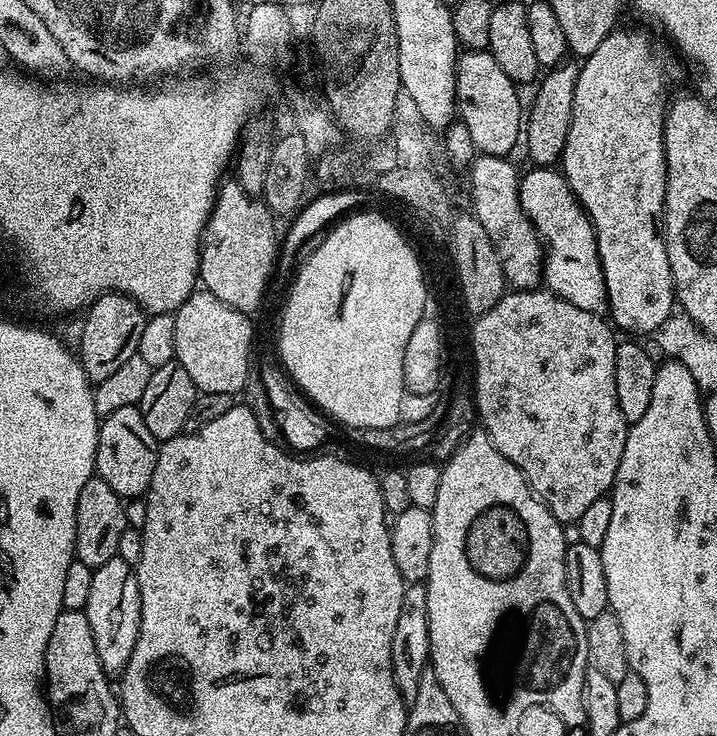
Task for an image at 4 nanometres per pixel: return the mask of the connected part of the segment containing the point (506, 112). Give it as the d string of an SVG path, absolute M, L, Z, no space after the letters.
M470 52L459 53L456 62L456 106L458 118L466 122L470 129L470 138L474 138L477 153L486 156L507 157L508 151L522 140L522 114L520 118L520 96L518 85L506 73L502 66L494 62L492 53Z

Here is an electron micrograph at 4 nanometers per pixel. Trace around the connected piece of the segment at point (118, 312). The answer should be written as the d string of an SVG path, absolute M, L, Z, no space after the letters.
M110 291L98 297L86 312L85 330L78 355L80 365L89 380L99 382L110 378L126 358L136 355L138 338L142 338L142 326L146 313L137 300L124 295L123 292Z

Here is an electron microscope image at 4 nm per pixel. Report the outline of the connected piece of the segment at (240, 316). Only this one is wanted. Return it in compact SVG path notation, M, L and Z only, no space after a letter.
M197 290L192 293L182 306L177 308L174 322L174 342L176 343L176 360L190 374L190 378L196 384L201 393L226 392L240 394L244 391L244 385L248 382L248 370L252 360L252 324L245 313L239 312L233 306L222 302L214 294Z

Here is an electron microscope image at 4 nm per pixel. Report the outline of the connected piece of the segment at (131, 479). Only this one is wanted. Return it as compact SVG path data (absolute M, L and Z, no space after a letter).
M122 406L122 410L114 410L114 414L100 420L95 475L122 498L143 497L152 481L157 451L158 442L146 427L139 407Z

